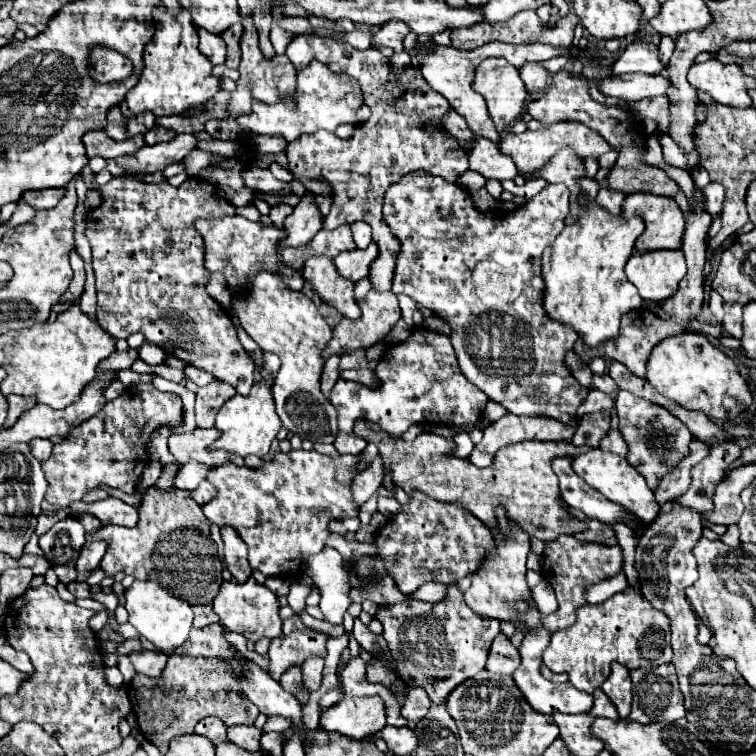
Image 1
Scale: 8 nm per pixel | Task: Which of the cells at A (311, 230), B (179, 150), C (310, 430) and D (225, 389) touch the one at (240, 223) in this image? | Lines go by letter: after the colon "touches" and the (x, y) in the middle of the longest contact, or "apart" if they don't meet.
A: touches (284, 239)
B: apart
C: touches (248, 281)
D: apart

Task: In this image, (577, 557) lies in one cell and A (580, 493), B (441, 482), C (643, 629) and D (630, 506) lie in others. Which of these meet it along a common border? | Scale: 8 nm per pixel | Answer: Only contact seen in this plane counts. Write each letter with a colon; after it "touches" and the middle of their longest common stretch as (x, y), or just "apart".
A: apart
B: touches (560, 535)
C: touches (574, 619)
D: apart

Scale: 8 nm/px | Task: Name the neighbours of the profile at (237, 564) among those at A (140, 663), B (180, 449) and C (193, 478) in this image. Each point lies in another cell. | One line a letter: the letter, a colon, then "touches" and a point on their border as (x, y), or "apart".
A: apart
B: apart
C: apart

